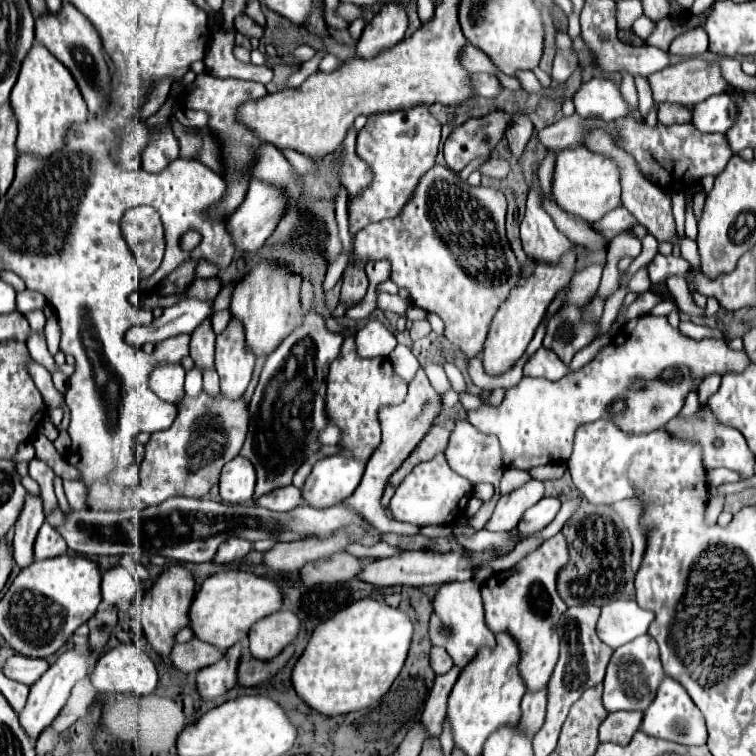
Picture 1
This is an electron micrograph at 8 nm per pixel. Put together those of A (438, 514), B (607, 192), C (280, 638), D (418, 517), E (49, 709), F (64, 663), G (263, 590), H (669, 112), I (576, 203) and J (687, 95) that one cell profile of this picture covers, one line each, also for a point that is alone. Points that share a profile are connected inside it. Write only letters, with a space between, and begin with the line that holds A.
A D
B I
C
E F
G
H
J

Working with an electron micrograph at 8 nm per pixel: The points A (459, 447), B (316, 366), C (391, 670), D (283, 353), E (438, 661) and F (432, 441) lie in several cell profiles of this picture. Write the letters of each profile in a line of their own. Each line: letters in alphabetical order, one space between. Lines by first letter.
A
B D
C
E
F

